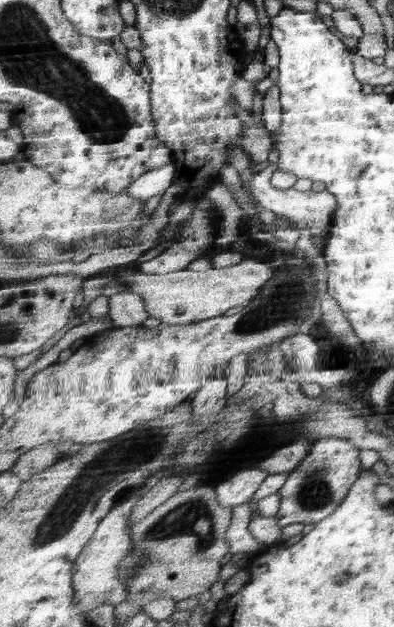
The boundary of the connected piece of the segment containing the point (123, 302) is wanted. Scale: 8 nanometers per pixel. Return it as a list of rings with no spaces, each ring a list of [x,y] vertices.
[[[128,290],[113,294],[110,308],[112,322],[118,329],[142,325],[151,317],[144,298]]]

